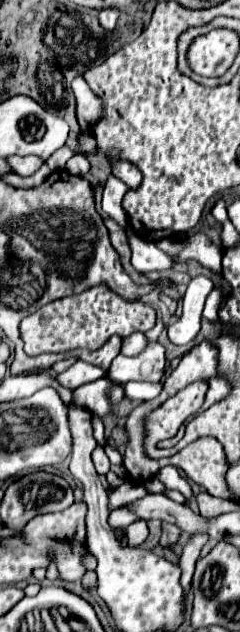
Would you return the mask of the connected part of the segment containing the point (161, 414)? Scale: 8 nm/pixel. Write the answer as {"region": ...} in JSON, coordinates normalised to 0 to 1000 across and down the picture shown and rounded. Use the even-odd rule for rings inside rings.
{"region":[[[863,603],[808,604],[779,609],[754,622],[704,628],[663,647],[613,657],[604,698],[596,698],[608,718],[638,726],[729,720],[696,710],[654,712],[654,701],[721,691],[746,682],[763,663],[779,663],[788,657],[804,657],[804,650],[838,646],[863,617]]]}

